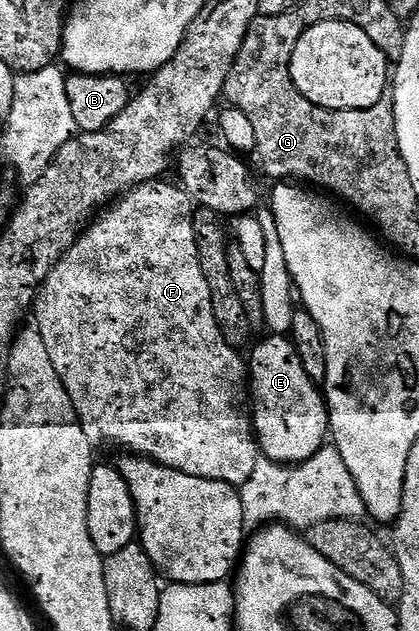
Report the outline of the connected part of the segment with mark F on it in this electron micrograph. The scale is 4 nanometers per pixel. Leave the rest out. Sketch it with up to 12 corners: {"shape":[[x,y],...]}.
{"shape":[[115,200],[32,305],[91,444],[241,486],[196,205]]}

